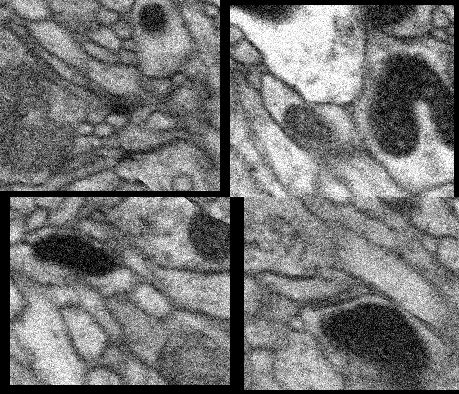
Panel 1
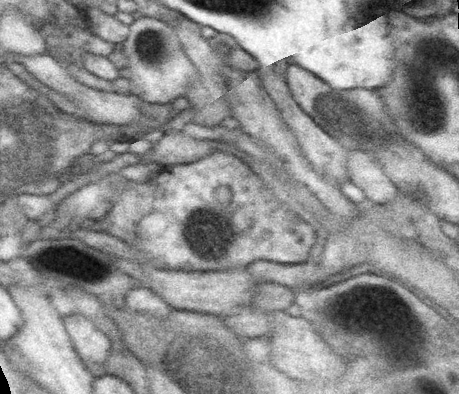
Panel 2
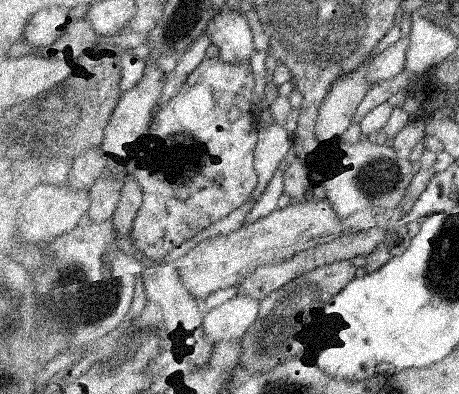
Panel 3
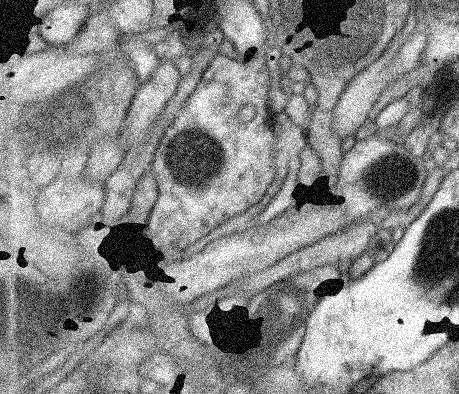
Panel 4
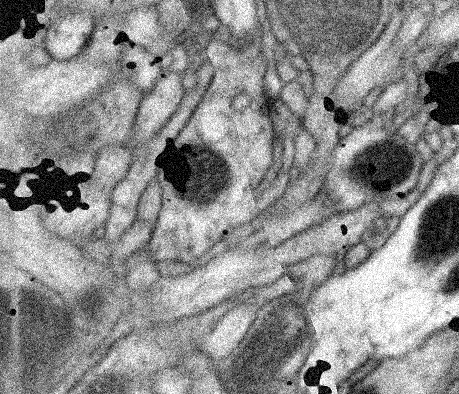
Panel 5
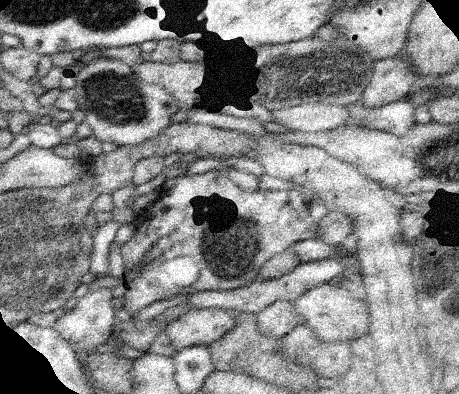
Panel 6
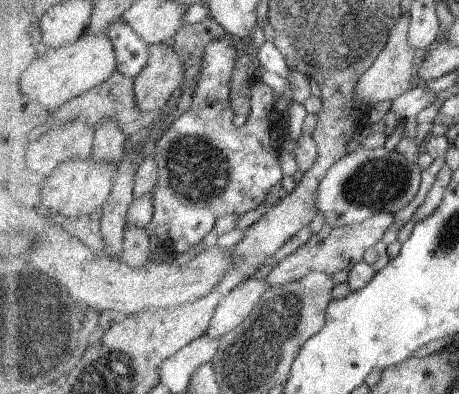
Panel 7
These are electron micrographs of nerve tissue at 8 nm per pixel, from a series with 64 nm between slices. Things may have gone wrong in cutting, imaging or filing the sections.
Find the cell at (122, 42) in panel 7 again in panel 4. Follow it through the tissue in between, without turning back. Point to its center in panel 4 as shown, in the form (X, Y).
(145, 61)

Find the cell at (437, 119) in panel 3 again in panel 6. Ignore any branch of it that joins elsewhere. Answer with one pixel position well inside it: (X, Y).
(20, 60)

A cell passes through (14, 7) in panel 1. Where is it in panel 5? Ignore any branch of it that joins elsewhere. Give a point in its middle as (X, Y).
(446, 31)

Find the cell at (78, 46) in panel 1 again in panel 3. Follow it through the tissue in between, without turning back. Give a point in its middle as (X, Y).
(393, 62)

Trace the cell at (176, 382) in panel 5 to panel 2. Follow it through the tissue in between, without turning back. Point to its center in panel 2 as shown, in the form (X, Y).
(432, 235)

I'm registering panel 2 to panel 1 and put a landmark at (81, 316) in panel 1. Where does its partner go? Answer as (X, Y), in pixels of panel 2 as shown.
(82, 325)

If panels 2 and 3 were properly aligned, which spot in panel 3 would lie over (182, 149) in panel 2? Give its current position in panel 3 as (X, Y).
(269, 149)

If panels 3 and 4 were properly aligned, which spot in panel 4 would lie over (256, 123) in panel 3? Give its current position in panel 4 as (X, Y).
(271, 120)

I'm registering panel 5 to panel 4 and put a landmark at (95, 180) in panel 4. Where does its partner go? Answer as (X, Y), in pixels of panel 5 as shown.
(99, 194)

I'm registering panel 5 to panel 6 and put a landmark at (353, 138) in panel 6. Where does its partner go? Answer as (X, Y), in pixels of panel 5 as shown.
(191, 341)

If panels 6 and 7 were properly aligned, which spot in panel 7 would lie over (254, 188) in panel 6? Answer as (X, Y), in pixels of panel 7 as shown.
(219, 221)

